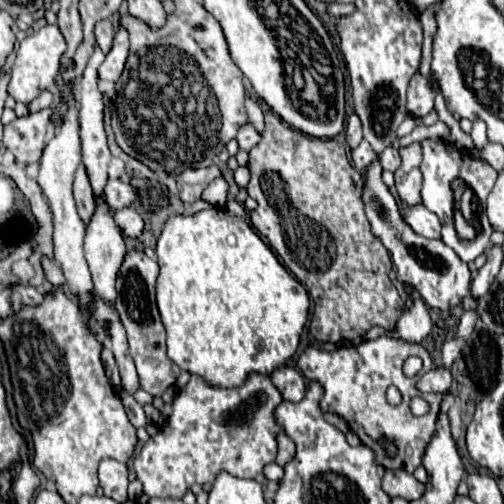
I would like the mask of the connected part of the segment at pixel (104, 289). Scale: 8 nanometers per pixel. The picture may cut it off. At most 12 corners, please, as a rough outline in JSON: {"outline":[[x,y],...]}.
{"outline":[[105,197],[85,227],[85,259],[101,299],[115,299],[123,233]]}

